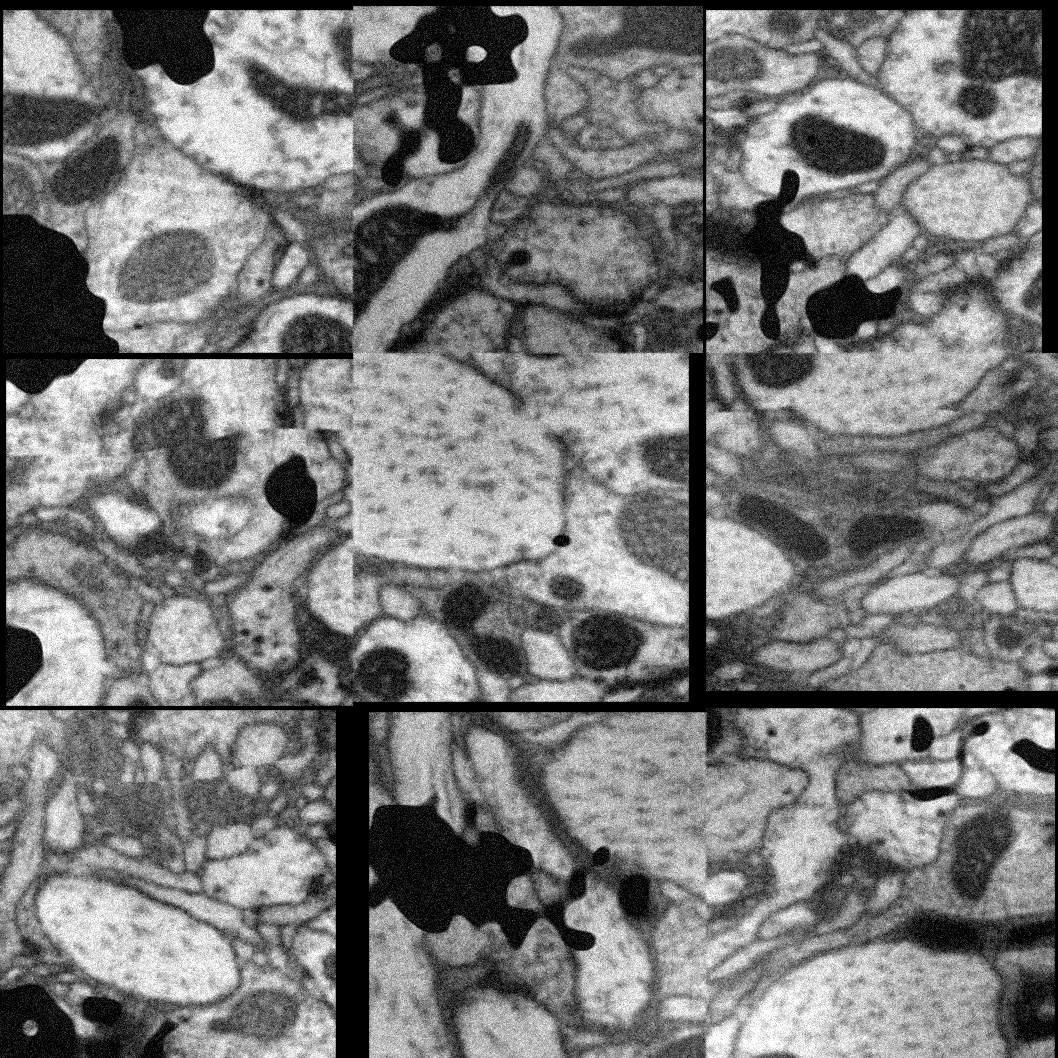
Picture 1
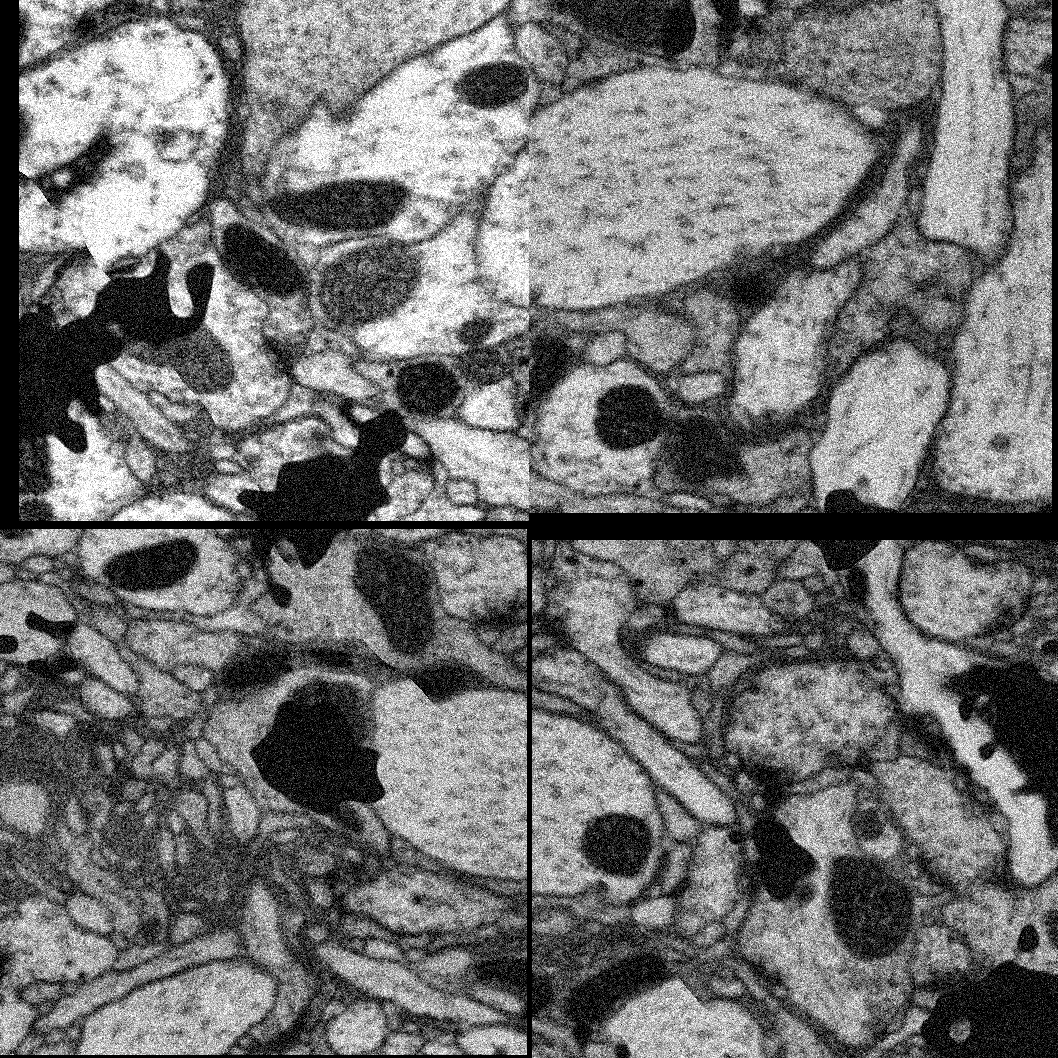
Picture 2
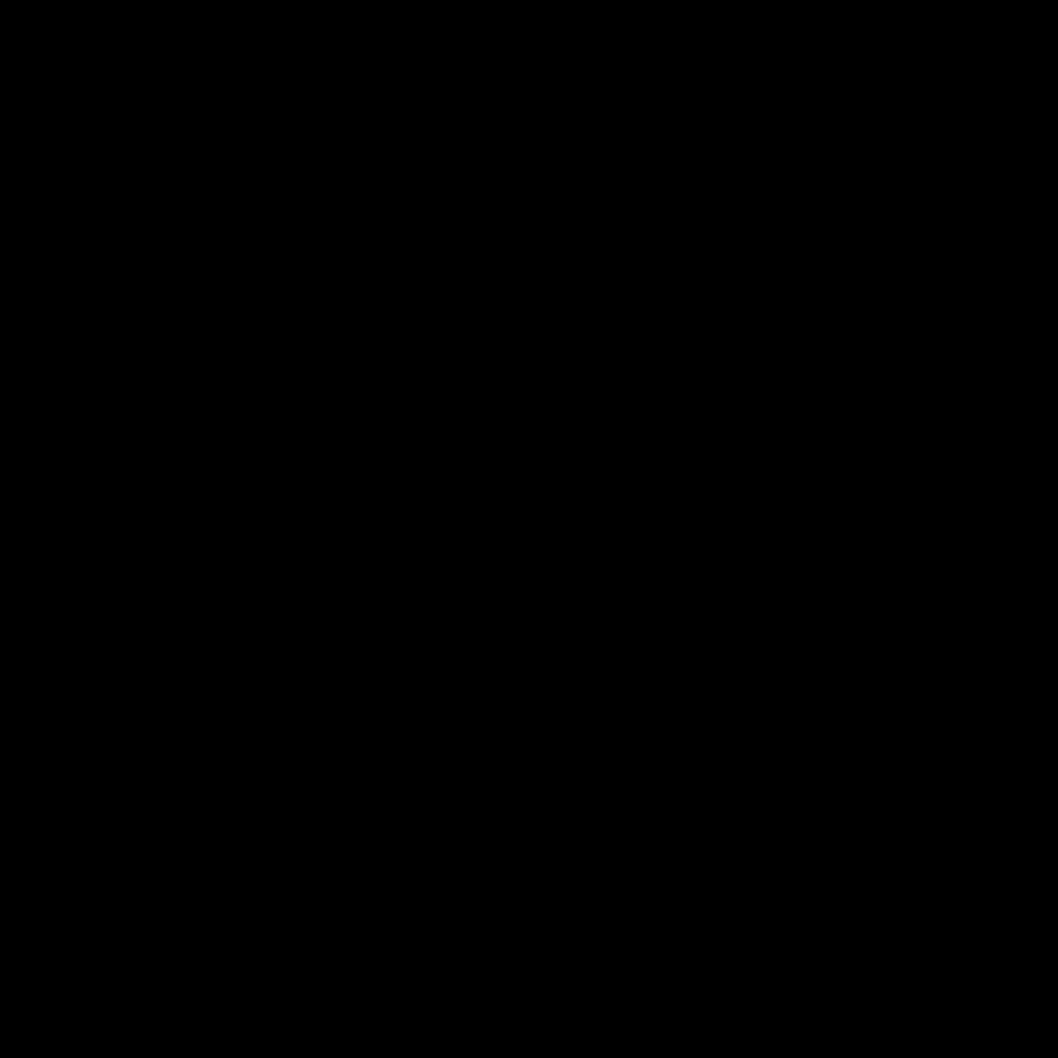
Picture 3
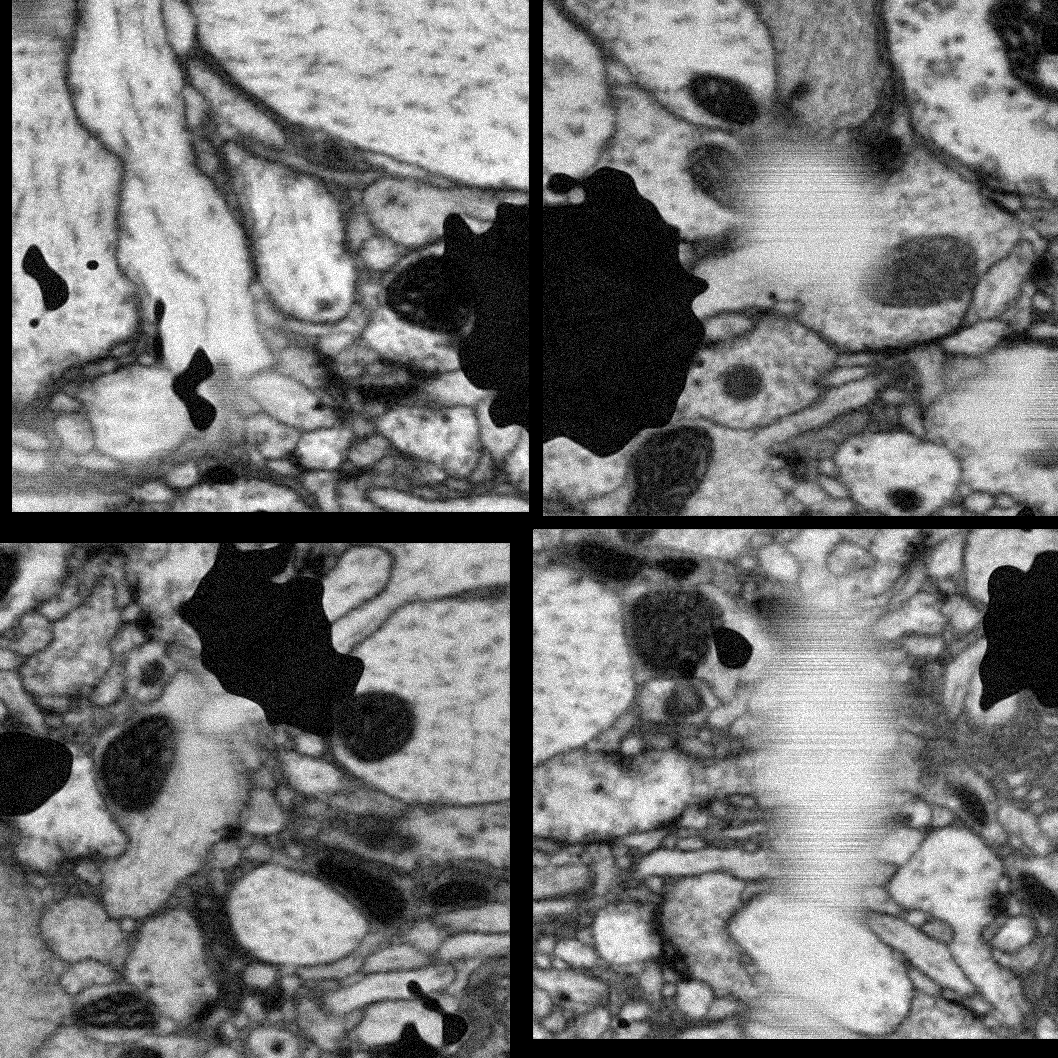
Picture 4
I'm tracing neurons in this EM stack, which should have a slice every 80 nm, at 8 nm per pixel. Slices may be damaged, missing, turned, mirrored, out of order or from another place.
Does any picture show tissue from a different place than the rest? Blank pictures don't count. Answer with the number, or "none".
none

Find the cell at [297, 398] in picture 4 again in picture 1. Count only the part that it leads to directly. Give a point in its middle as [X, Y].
[565, 97]

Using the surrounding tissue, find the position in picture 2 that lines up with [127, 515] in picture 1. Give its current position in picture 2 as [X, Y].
[947, 979]

